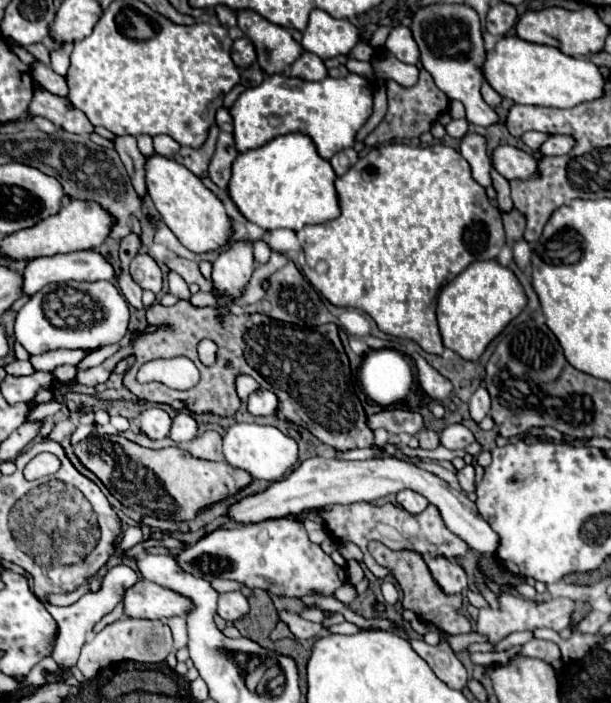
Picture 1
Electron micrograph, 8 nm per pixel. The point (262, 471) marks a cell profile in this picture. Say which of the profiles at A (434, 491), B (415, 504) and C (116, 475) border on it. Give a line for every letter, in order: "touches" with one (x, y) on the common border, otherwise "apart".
A: touches (286, 475)
B: apart
C: touches (239, 468)

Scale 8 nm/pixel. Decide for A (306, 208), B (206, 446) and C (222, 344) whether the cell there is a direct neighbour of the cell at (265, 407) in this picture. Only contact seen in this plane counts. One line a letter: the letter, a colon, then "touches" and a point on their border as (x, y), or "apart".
A: apart
B: apart
C: touches (274, 394)

